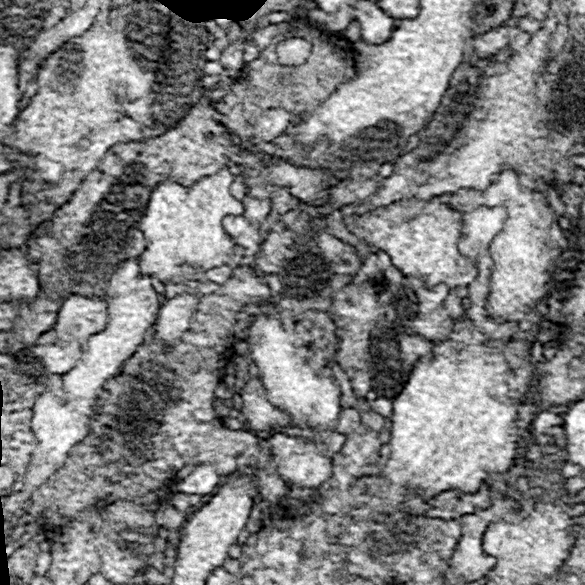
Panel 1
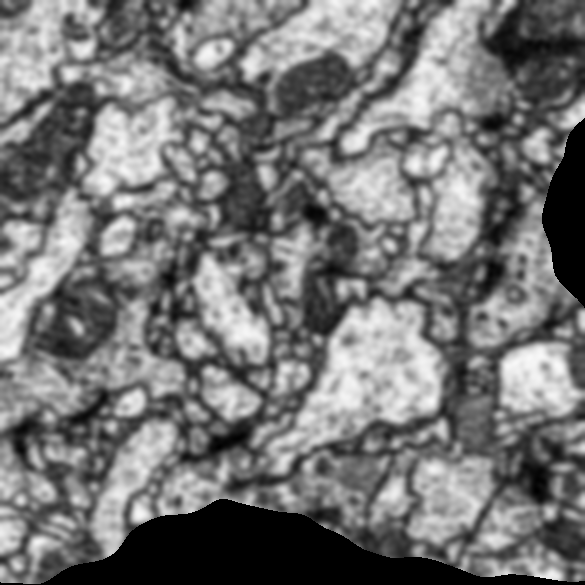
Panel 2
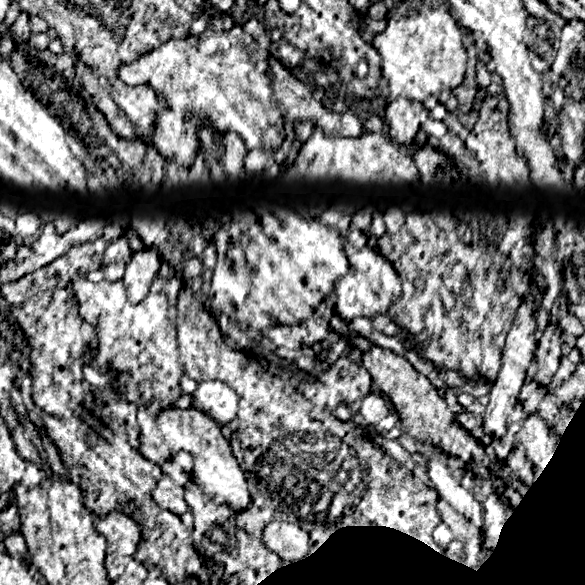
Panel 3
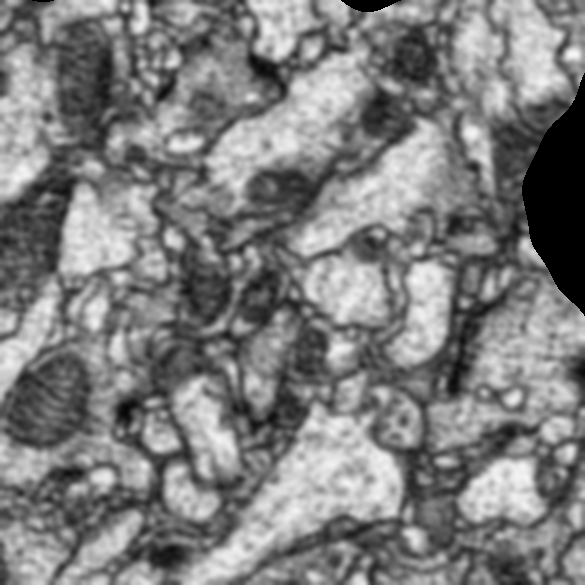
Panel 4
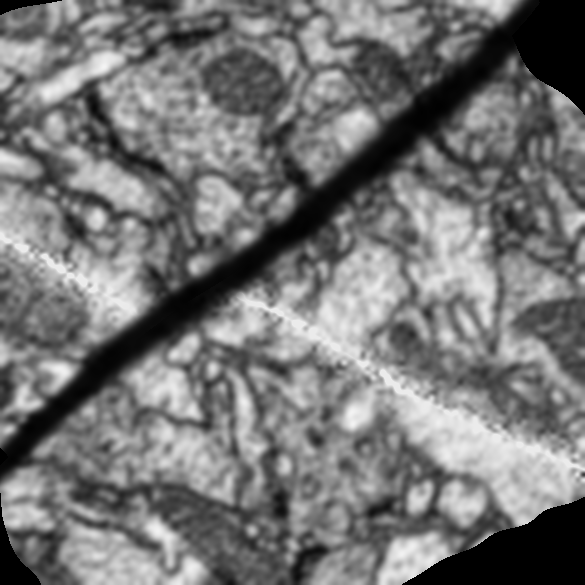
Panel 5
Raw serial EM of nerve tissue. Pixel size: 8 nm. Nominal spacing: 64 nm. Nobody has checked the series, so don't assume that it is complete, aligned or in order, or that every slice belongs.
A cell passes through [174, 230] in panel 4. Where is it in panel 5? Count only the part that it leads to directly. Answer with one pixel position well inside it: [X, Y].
[211, 369]

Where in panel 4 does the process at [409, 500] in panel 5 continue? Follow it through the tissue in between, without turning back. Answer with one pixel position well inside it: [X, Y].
[313, 47]

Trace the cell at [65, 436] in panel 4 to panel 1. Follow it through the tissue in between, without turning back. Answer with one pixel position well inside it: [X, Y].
[156, 417]

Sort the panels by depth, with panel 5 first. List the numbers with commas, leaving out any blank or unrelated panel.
5, 3, 1, 2, 4

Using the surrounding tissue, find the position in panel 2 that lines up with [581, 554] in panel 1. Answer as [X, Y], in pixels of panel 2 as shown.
[507, 498]

